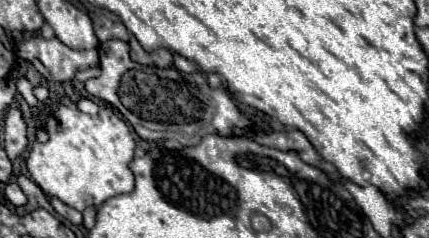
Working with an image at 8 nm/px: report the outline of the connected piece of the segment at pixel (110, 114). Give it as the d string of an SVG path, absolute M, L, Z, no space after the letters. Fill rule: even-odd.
M55 104L53 110L49 106L43 106L43 112L37 114L33 120L39 122L49 132L49 142L33 144L31 154L27 158L27 170L31 172L33 180L47 196L57 196L67 206L83 212L87 206L101 206L105 200L133 190L133 174L131 174L129 162L133 160L135 140L129 132L127 124L121 118L117 118L113 110L101 108L97 116L89 116L89 114L83 114L81 110L77 110L75 106L67 108L67 106Z

